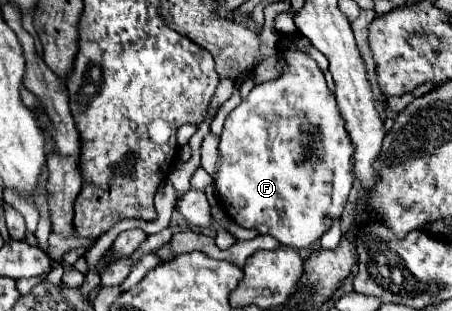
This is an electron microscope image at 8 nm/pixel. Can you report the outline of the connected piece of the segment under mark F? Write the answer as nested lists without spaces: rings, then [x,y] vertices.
[[[301,33],[281,35],[277,49],[285,59],[283,73],[273,81],[255,85],[251,93],[229,113],[219,143],[223,161],[215,181],[219,203],[237,225],[257,229],[259,233],[271,235],[279,243],[297,249],[315,243],[331,227],[333,219],[343,213],[353,185],[351,151],[355,151],[321,69],[315,59],[301,51],[305,45],[309,45],[309,41]]]

